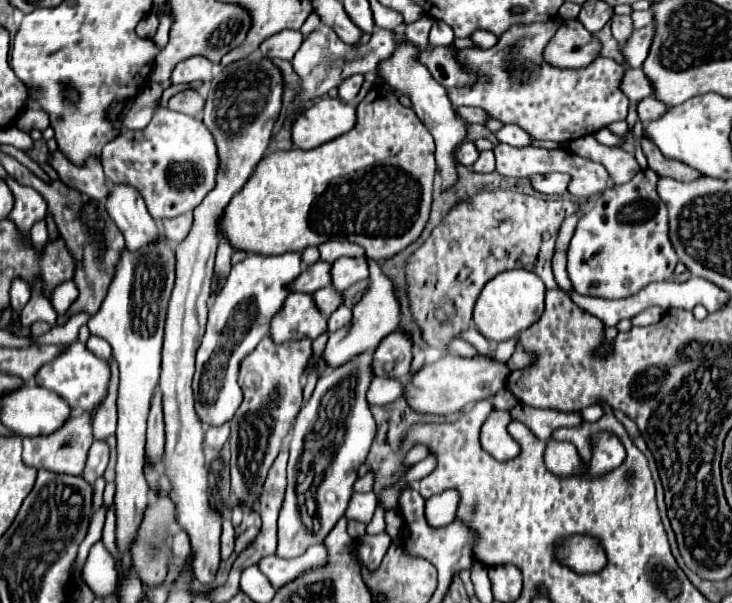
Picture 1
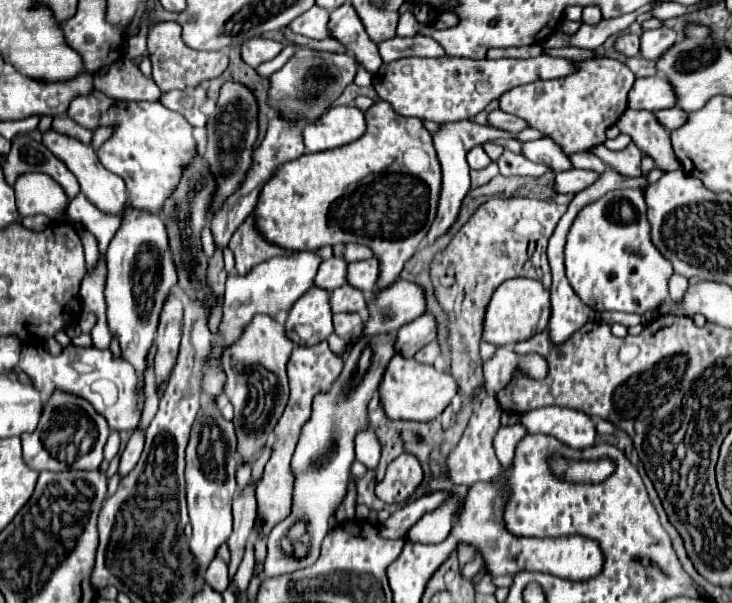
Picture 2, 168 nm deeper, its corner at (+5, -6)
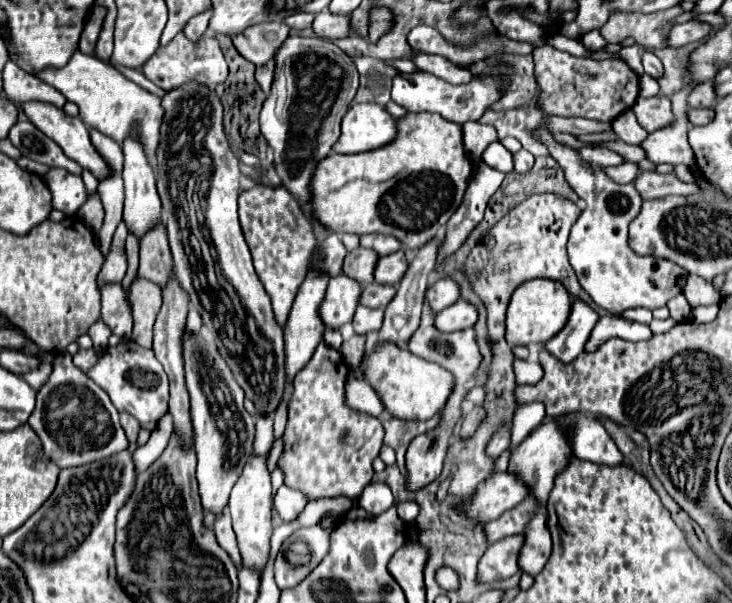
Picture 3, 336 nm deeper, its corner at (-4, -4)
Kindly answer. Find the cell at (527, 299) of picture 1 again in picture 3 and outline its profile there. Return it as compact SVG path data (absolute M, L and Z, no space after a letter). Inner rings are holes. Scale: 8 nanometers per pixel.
M535 278L523 282L511 296L509 308L507 308L507 320L505 320L505 340L513 346L527 346L531 342L545 344L549 338L553 338L567 322L571 310L571 298L561 282L547 280L547 278Z

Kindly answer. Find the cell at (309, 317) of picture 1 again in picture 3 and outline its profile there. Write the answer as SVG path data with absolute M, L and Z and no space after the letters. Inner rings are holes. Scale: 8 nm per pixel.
M339 274L329 280L325 298L319 306L319 318L323 320L325 328L339 330L343 324L351 322L353 312L359 304L359 292L361 284Z

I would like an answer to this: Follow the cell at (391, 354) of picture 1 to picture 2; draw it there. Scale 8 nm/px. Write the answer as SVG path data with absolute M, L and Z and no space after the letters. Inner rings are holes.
M424 314L414 322L402 326L396 338L396 352L404 358L412 358L422 346L432 342L438 336L438 326L432 314Z

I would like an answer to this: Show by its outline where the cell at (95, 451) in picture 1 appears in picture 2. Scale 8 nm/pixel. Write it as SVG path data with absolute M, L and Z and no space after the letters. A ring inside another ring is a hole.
M110 432L106 448L104 448L104 460L112 460L120 450L120 434L118 432Z

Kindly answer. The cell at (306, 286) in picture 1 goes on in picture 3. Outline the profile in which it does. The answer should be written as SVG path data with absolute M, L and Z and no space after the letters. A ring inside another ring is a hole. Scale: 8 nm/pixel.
M355 248L345 256L343 262L343 274L357 280L359 284L369 284L373 282L373 268L379 256L367 248Z

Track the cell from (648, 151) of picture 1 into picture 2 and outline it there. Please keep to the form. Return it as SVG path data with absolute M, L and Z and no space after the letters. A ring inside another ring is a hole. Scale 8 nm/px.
M628 108L616 122L616 126L620 128L620 132L628 134L632 142L656 162L656 168L664 172L682 168L670 146L670 130L666 130L658 122L654 112Z

